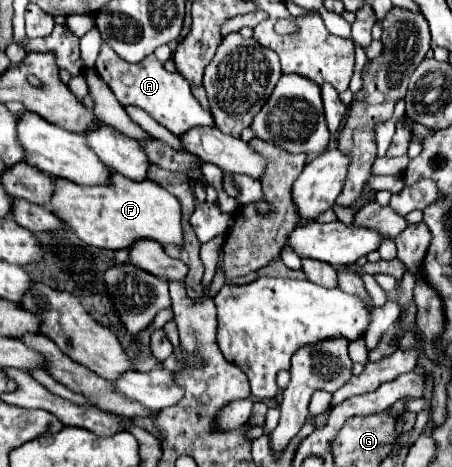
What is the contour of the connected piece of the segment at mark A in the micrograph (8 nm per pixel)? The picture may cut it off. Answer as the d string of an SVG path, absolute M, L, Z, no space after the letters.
M107 43L101 45L101 53L95 63L95 71L99 77L107 83L107 87L113 91L117 101L127 107L135 105L143 111L147 111L157 123L167 127L173 135L181 137L193 127L213 127L215 121L209 111L201 107L201 103L191 95L189 81L181 77L181 73L169 73L165 71L163 63L151 53L141 63L127 63L121 57L117 57Z

